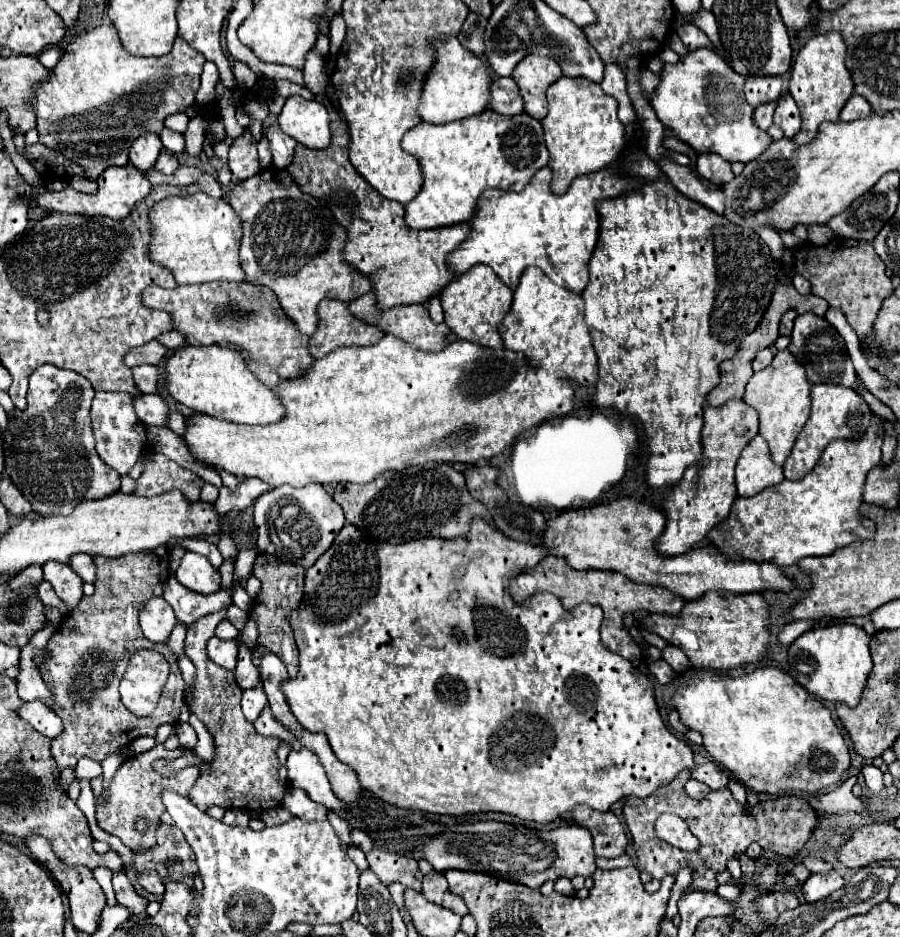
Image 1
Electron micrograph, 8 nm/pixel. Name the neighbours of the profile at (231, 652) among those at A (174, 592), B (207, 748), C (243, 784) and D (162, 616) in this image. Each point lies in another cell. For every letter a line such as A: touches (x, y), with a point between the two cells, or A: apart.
A: apart
B: apart
C: touches (213, 660)
D: apart

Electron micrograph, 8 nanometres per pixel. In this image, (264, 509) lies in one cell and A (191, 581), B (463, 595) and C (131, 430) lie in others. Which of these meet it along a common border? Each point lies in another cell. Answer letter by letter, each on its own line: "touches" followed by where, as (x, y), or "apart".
A: apart
B: touches (296, 563)
C: apart

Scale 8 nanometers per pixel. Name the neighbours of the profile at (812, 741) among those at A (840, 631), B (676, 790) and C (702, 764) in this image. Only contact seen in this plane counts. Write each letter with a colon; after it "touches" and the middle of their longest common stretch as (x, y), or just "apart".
A: touches (803, 686)
B: touches (789, 794)
C: touches (719, 764)

